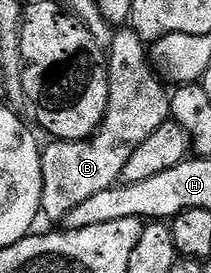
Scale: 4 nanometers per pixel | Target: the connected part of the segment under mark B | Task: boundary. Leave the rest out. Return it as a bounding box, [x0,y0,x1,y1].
[40,28,172,220]

